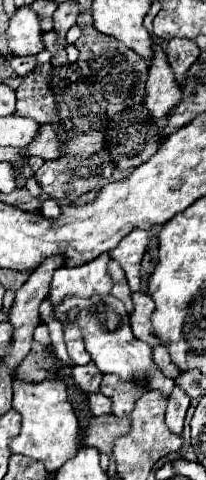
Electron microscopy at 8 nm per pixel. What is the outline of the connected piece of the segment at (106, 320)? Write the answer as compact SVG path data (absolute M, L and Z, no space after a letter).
M93 295L89 299L79 299L79 297L71 299L69 297L69 299L65 299L65 303L61 303L57 307L57 311L53 311L53 315L59 321L63 321L67 311L73 309L73 307L81 309L77 325L81 327L81 333L83 333L83 339L85 339L85 349L91 353L91 361L99 367L101 373L113 373L123 381L141 383L149 391L161 391L161 395L165 399L169 399L169 395L175 387L175 381L165 377L157 369L157 365L151 359L151 347L145 341L135 339L135 335L131 333L127 309L119 299L115 299L113 295L105 295L105 297Z

